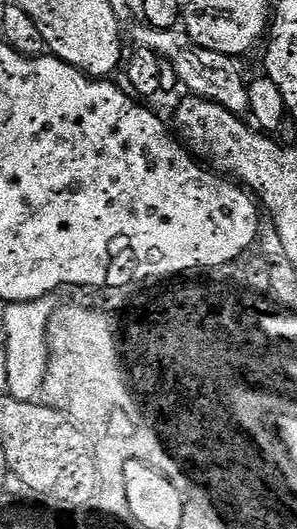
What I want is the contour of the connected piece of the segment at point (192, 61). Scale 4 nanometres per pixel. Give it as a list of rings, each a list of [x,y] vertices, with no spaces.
[[[138,22],[131,28],[131,36],[140,48],[153,50],[175,71],[175,76],[187,87],[188,93],[202,96],[204,100],[212,100],[214,104],[219,104],[227,112],[232,112],[234,116],[240,118],[248,115],[247,98],[248,81],[243,80],[239,73],[239,68],[232,57],[225,54],[215,53],[213,50],[203,49],[190,39],[190,37],[179,30],[169,28],[152,28],[146,22]]]

